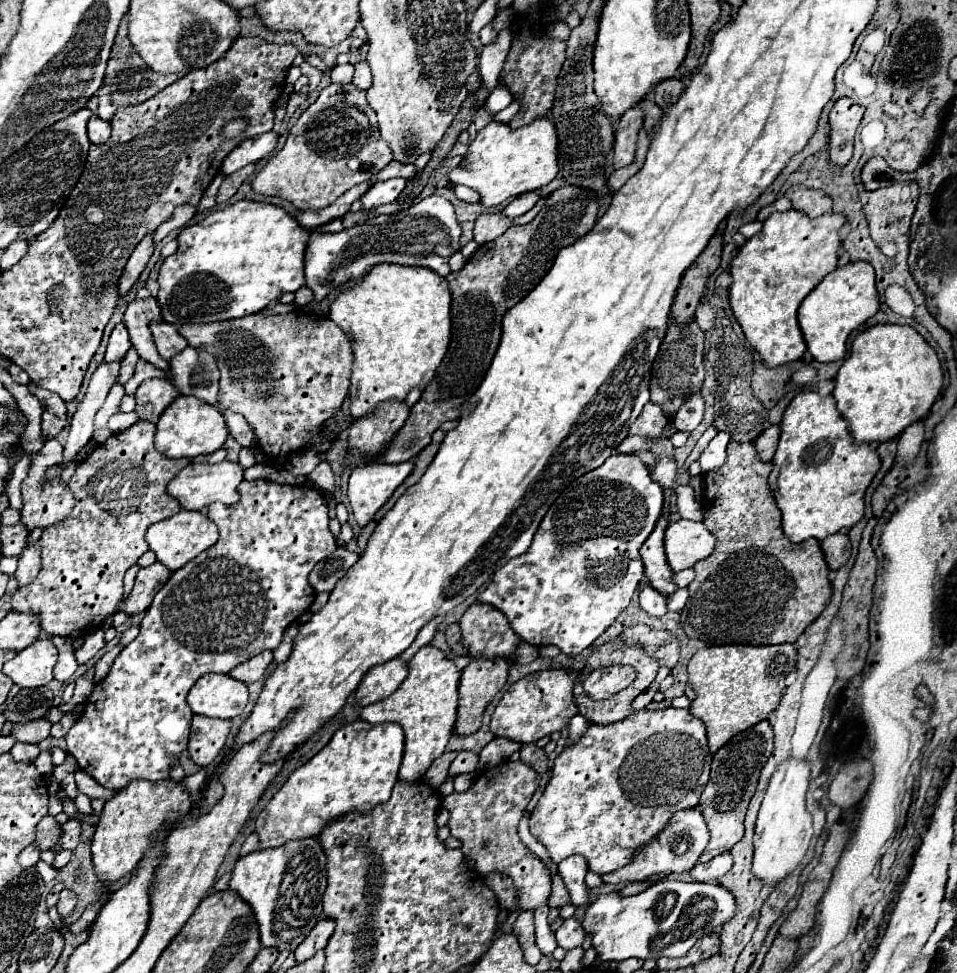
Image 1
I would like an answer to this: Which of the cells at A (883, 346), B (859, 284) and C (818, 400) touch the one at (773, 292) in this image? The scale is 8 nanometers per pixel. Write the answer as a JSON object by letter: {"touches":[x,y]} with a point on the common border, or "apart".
{"A":"apart","B":{"touches":[800,305]},"C":"apart"}

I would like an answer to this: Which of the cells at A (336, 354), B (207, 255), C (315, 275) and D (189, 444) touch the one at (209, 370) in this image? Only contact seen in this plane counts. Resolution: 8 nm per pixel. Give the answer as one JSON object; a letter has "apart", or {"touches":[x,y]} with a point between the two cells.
{"A":{"touches":[214,360]},"B":"apart","C":"apart","D":{"touches":[198,397]}}

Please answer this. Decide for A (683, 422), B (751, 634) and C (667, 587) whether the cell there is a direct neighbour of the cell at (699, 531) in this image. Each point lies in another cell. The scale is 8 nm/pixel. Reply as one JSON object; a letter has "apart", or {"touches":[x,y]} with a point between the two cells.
{"A":"apart","B":{"touches":[713,544]},"C":{"touches":[664,549]}}

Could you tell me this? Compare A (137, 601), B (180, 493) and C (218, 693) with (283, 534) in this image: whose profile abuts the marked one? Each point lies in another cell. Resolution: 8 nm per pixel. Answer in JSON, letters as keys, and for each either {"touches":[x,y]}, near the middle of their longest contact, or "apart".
{"A":{"touches":[158,590]},"B":{"touches":[230,503]},"C":{"touches":[194,683]}}

